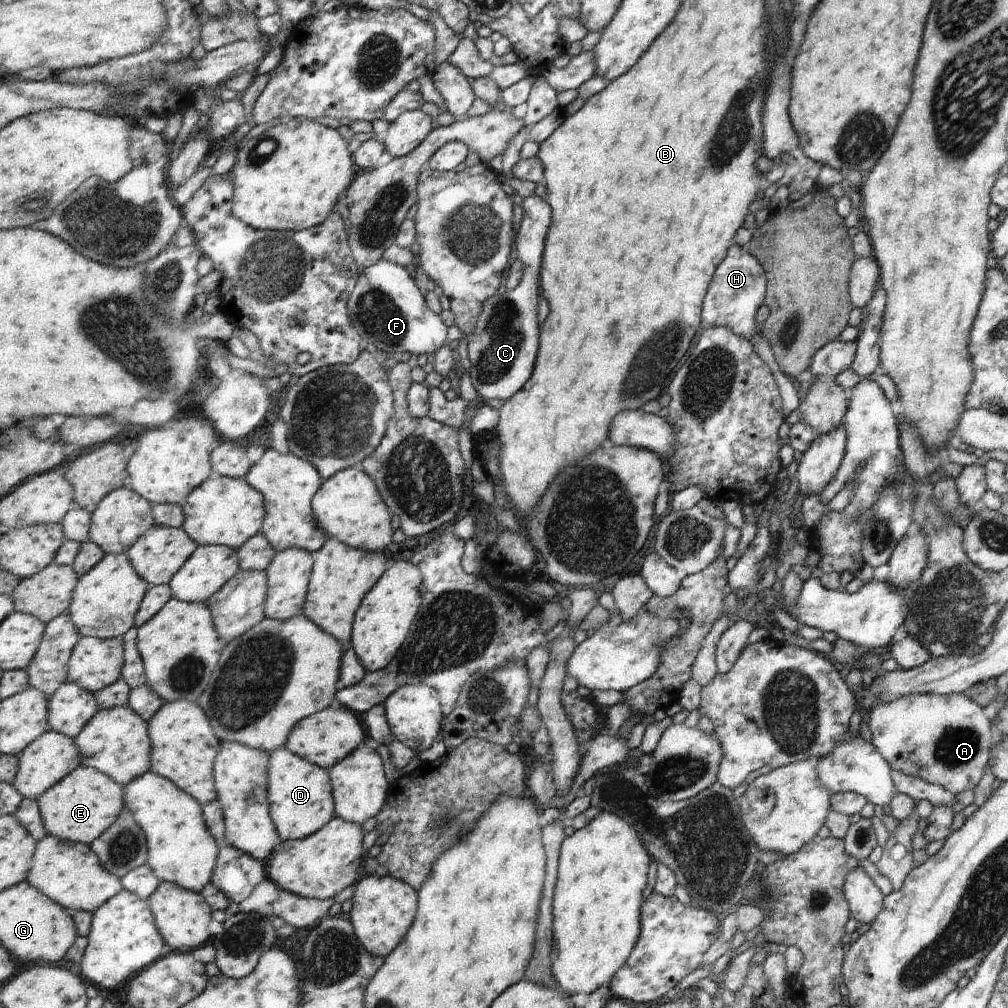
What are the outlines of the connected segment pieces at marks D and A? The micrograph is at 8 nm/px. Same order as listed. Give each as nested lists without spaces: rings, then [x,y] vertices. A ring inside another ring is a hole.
[[[281,747],[270,753],[268,776],[272,817],[282,841],[303,840],[319,832],[336,816],[332,778],[328,769],[321,768],[292,750]]]
[[[909,694],[888,702],[875,702],[867,721],[871,742],[883,760],[893,770],[903,772],[923,782],[937,784],[959,797],[968,798],[985,772],[991,747],[991,726],[982,707],[964,694],[941,696],[936,694]]]

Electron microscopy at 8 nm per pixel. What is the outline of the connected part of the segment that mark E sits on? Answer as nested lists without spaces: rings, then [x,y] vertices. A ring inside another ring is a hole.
[[[83,764],[37,800],[49,835],[88,845],[103,836],[126,809],[124,787],[108,774]]]

